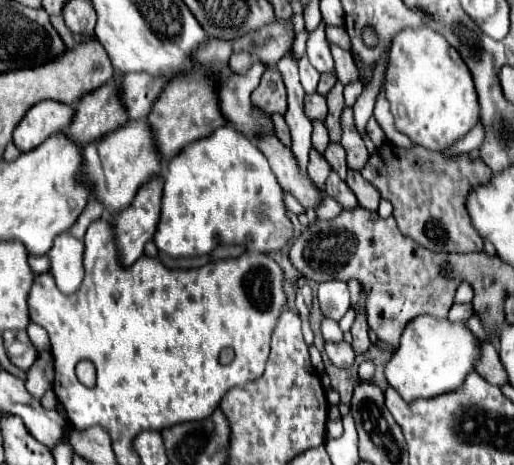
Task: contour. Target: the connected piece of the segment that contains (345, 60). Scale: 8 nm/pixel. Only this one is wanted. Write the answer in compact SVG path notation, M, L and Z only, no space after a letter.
M328 42L330 44L330 52L332 52L332 58L334 58L334 64L336 64L336 72L338 72L338 80L346 86L346 84L352 84L358 80L358 70L354 66L354 60L348 52L344 52L342 48L338 48L336 44Z

